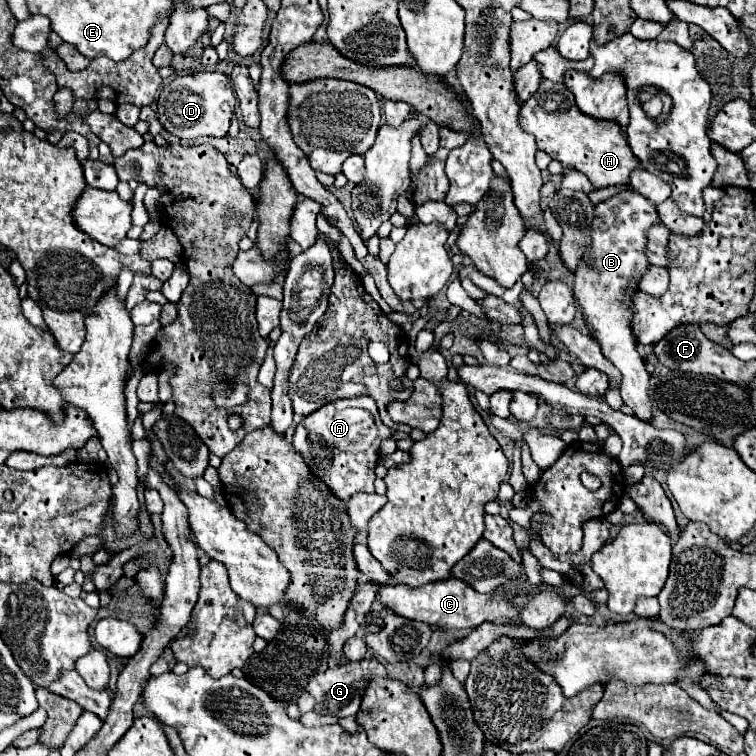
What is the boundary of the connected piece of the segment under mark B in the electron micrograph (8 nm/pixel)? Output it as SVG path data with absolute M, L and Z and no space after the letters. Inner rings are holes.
M635 190L621 192L607 202L595 206L593 220L593 244L587 250L587 256L579 264L573 280L575 298L581 306L583 318L595 330L595 340L601 344L603 356L611 360L623 374L621 398L633 410L633 414L643 420L653 420L653 410L649 402L649 374L645 370L643 358L635 350L635 336L631 332L631 300L637 288L631 288L631 280L641 280L641 274L649 268L645 256L645 232L651 224L659 222L655 204L645 196L639 196Z

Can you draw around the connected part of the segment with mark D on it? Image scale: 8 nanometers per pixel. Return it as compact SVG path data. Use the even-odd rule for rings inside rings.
M197 72L187 76L175 76L161 86L157 100L157 118L167 132L179 138L199 136L227 136L231 116L235 112L237 98L231 90L229 78L221 72Z

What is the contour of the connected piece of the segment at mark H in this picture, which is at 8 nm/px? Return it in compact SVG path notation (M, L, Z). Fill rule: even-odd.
M543 78L539 82L539 90L527 102L523 102L519 110L519 124L525 132L535 136L539 150L563 166L583 172L595 188L627 184L631 170L639 166L639 160L635 160L619 124L583 116L575 108L571 90L565 84Z

